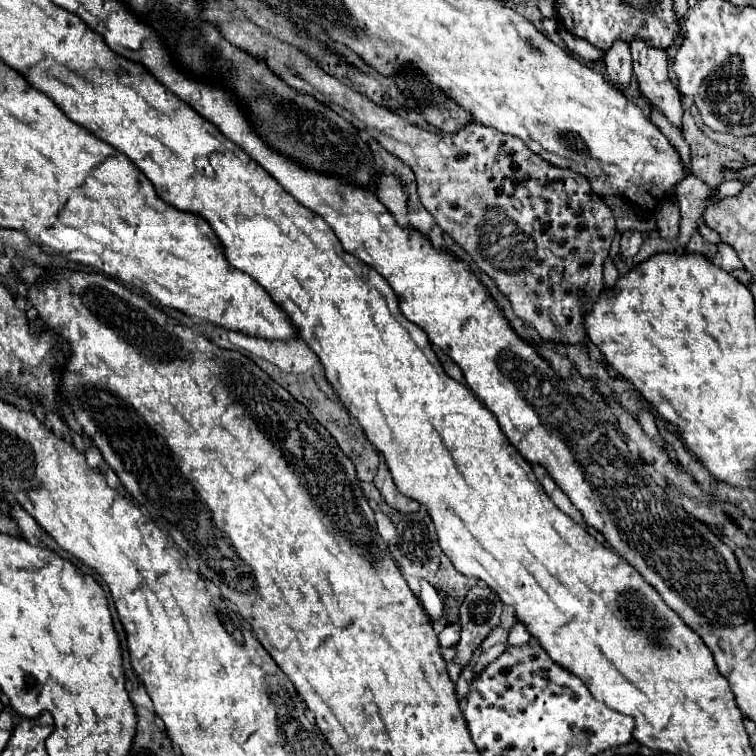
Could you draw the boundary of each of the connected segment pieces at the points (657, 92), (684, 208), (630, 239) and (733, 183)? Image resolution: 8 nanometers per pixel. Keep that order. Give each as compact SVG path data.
M632 39L632 57L634 57L634 75L640 85L640 93L656 107L672 125L680 127L684 115L682 97L668 77L668 57L664 49L654 49L642 39Z
M688 173L682 179L682 183L678 183L674 187L674 197L680 203L680 213L682 213L680 237L678 237L678 243L682 249L688 243L690 235L704 223L702 213L708 207L708 195L710 193L712 193L712 189L692 173Z
M632 229L624 231L624 233L622 233L622 243L620 243L622 259L632 259L632 257L638 253L642 241L644 241L644 239L642 239L642 233L640 233L640 231L632 231Z
M724 180L711 195L711 200L720 201L726 197L737 195L744 187L739 180Z

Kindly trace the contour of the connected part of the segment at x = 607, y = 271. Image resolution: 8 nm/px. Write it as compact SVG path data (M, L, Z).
M608 257L604 263L604 287L612 287L616 283L616 279L618 279L618 271L614 267L612 257Z

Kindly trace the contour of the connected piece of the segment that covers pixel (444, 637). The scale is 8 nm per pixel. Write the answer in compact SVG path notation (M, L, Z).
M448 623L444 627L444 631L438 635L438 639L440 639L440 645L442 647L448 647L448 645L458 643L458 639L460 639L460 625L458 623Z

